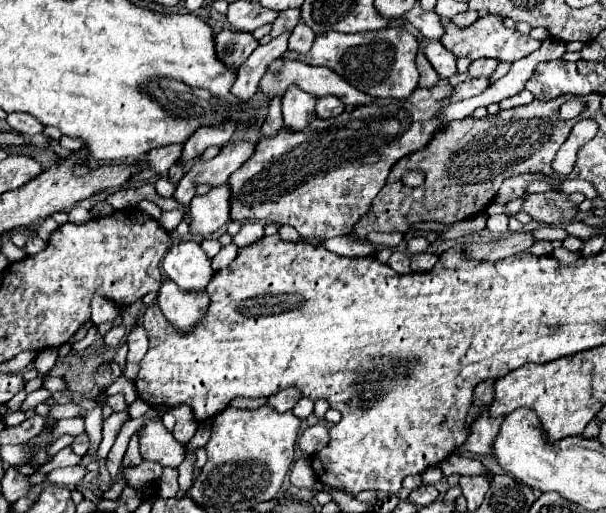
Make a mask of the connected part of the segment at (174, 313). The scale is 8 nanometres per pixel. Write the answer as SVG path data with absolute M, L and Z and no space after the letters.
M165 281L159 289L157 303L167 317L167 321L181 333L193 331L199 321L205 319L209 309L209 295L203 293L183 293L173 281Z

